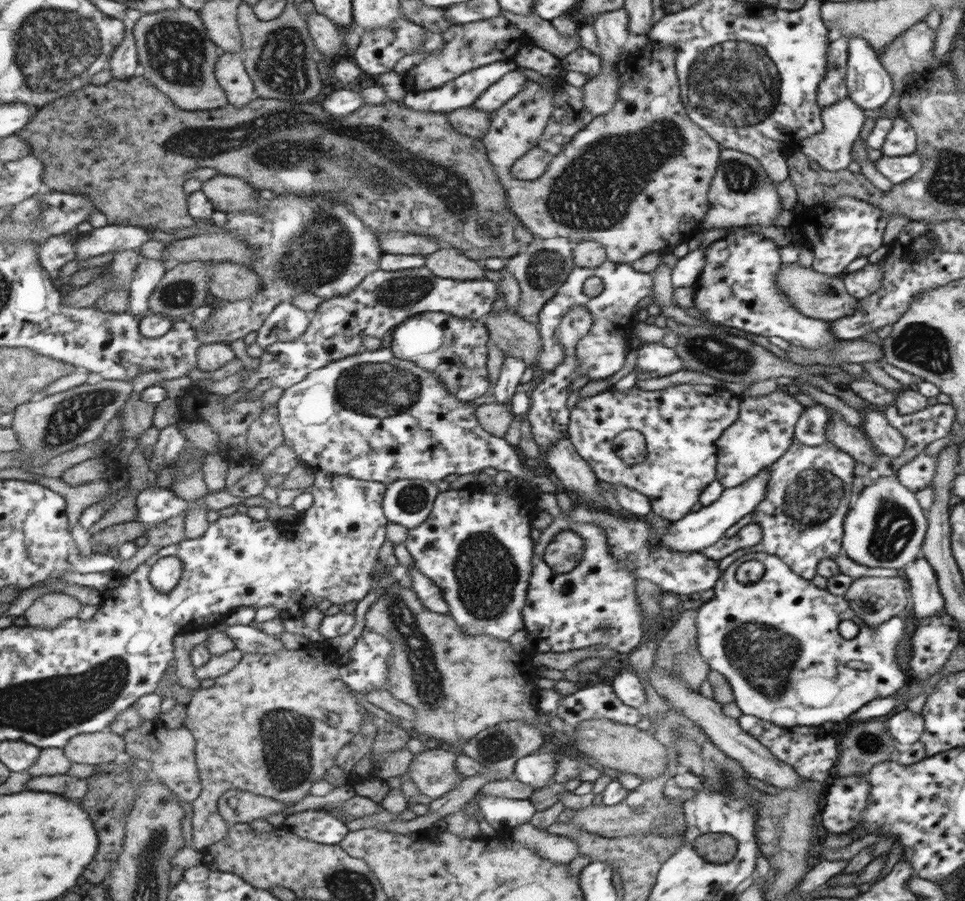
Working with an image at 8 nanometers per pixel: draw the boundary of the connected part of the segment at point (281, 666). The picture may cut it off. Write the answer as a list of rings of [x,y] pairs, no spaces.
[[[284,650],[273,655],[249,655],[233,671],[215,680],[214,685],[209,688],[199,688],[191,697],[186,710],[186,718],[183,726],[187,727],[196,738],[196,761],[201,774],[203,792],[193,802],[193,839],[191,847],[197,850],[206,850],[211,845],[222,841],[230,831],[228,822],[220,815],[218,809],[219,798],[223,796],[223,791],[231,789],[241,789],[242,791],[254,791],[258,795],[273,797],[275,800],[285,801],[286,803],[301,802],[307,794],[310,794],[312,786],[323,780],[323,776],[329,768],[337,766],[336,758],[338,754],[349,745],[352,740],[361,732],[361,716],[363,708],[361,702],[350,692],[351,688],[340,676],[336,662],[331,662],[329,658],[315,660],[309,656],[305,650]]]

